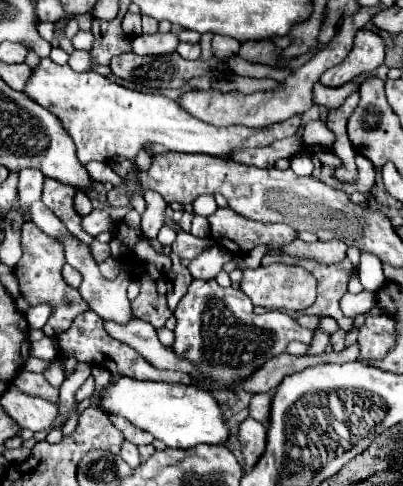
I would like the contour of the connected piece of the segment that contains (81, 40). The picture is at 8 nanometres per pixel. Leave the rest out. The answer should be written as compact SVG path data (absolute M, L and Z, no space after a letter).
M78 32L74 38L72 38L72 46L74 48L80 48L80 50L92 50L94 46L94 36L92 32Z

